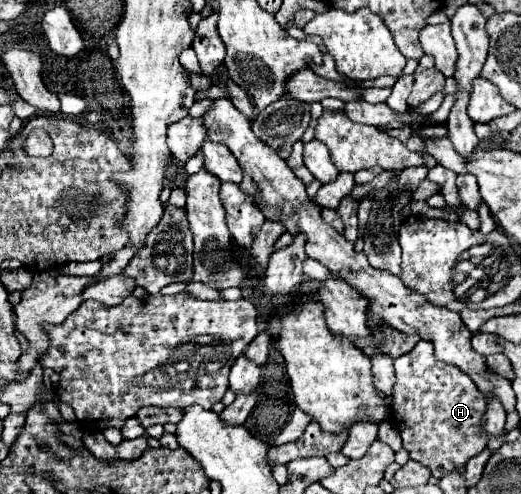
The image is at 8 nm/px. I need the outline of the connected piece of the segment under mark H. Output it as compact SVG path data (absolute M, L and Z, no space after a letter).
M419 340L411 352L395 360L395 374L397 382L391 394L391 418L393 424L399 428L402 447L409 452L409 458L425 464L433 476L443 478L455 468L461 468L469 458L477 456L487 448L487 434L481 430L481 416L485 412L485 396L481 390L463 374L457 366L439 362L433 354L433 344L427 340Z

